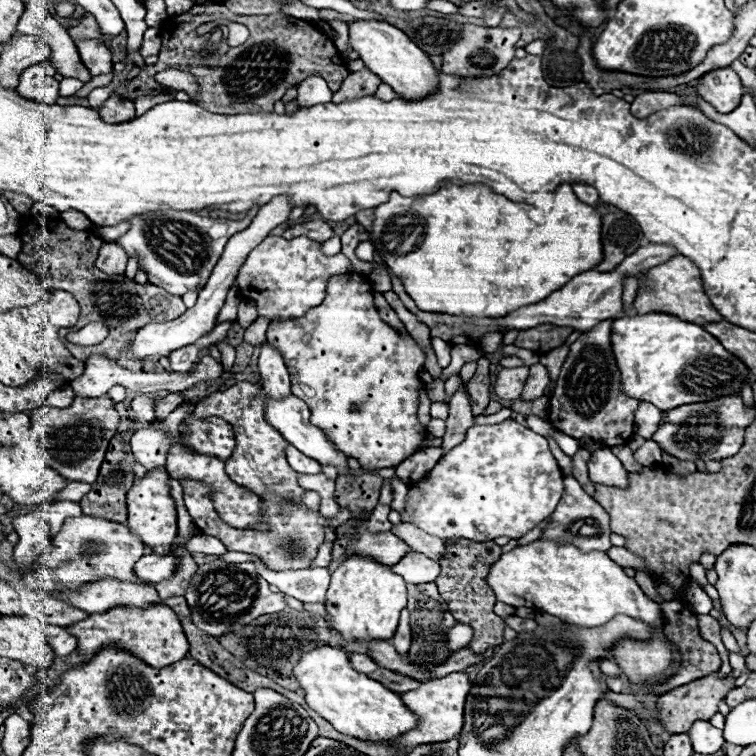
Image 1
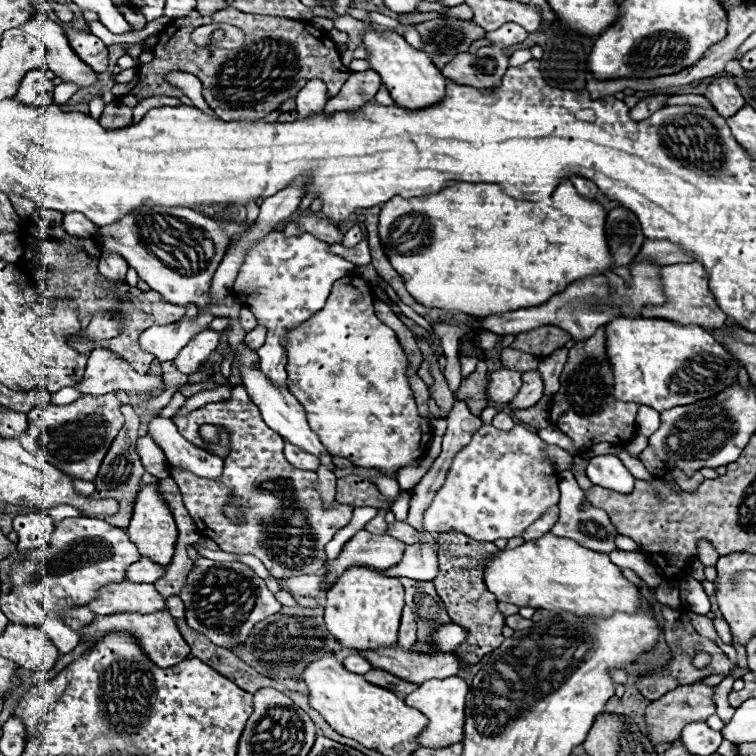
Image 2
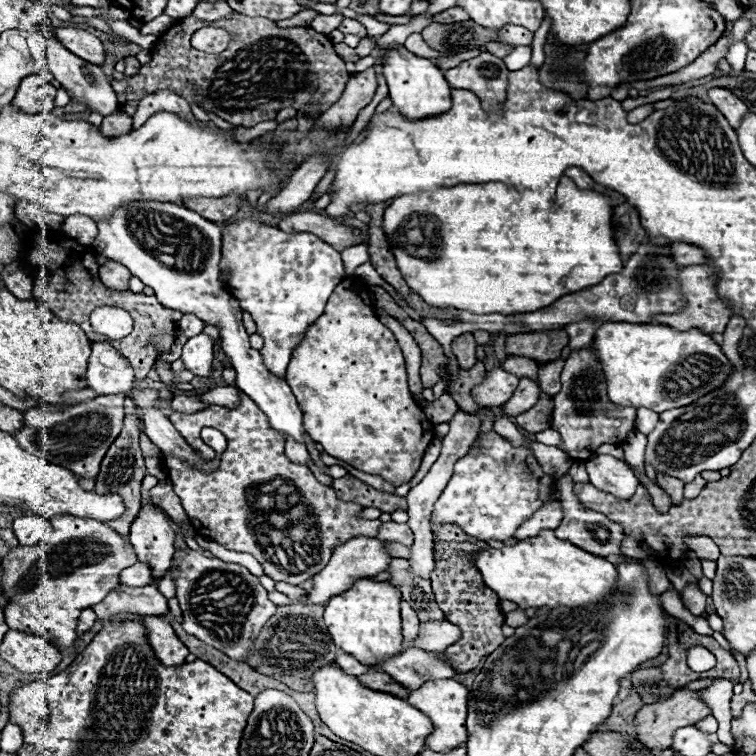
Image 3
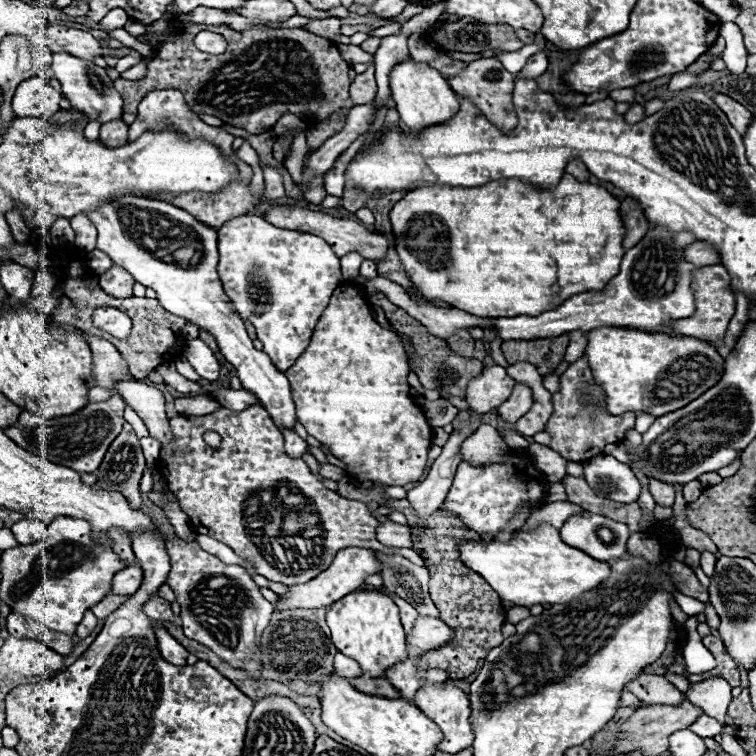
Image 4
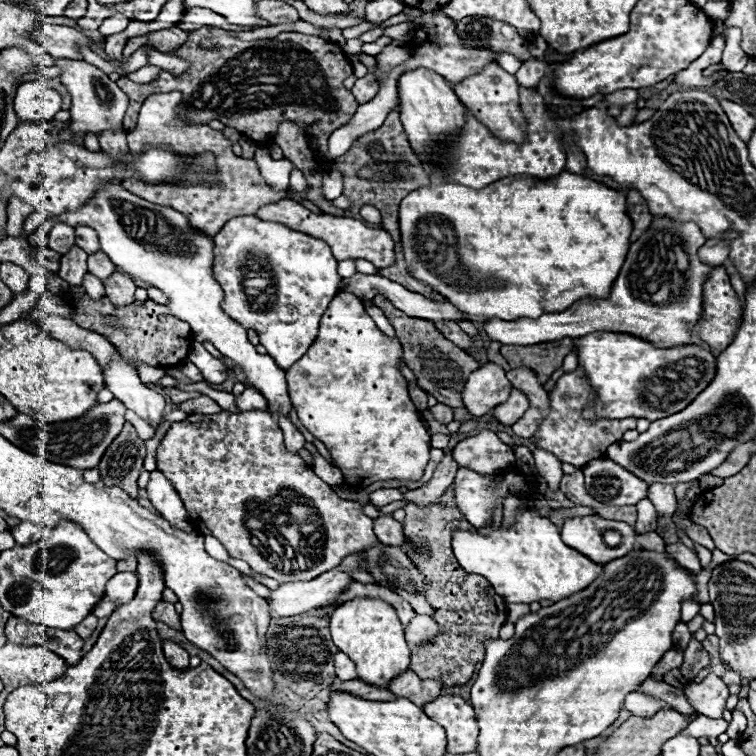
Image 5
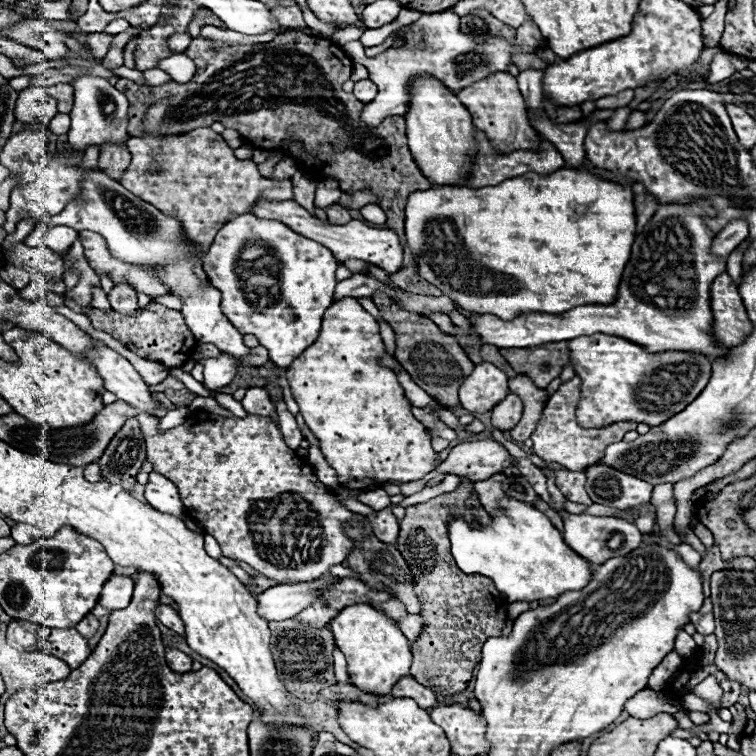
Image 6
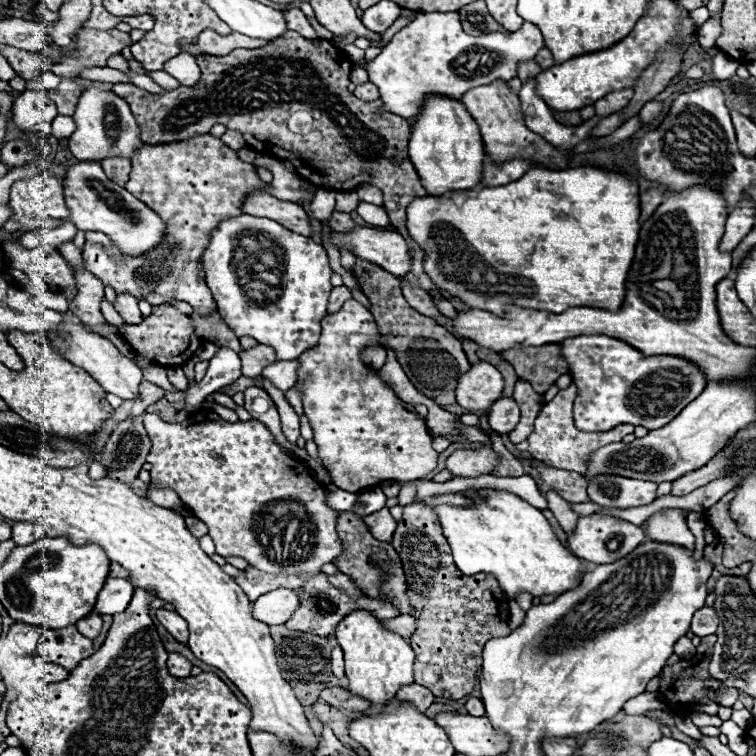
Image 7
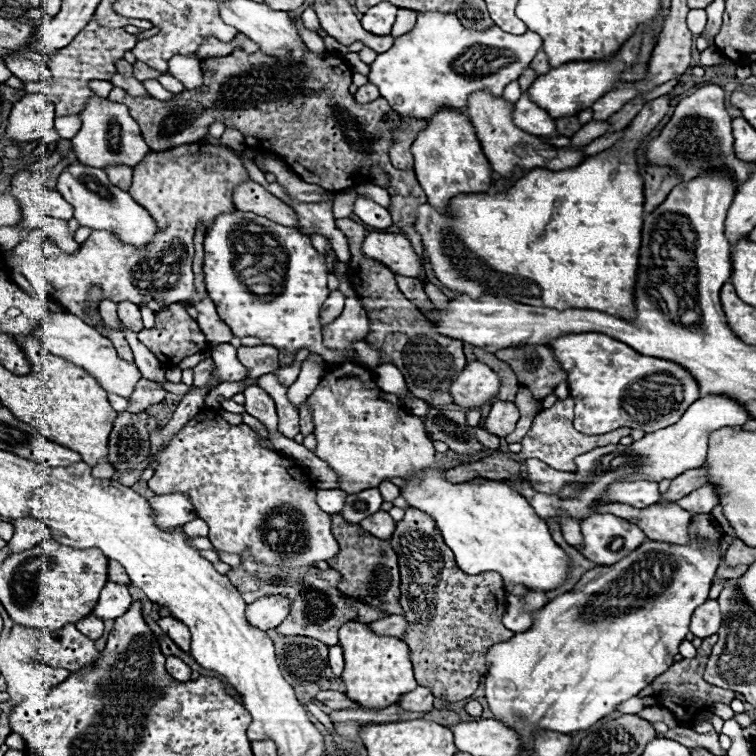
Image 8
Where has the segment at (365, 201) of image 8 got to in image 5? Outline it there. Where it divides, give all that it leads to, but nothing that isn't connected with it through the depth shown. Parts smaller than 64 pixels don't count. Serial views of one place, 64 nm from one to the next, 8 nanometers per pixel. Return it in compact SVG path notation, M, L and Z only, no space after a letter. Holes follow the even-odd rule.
M366 204L366 206L360 208L360 216L362 216L366 222L372 222L372 224L380 224L380 220L382 220L380 210L374 208L374 206L370 206L370 204Z

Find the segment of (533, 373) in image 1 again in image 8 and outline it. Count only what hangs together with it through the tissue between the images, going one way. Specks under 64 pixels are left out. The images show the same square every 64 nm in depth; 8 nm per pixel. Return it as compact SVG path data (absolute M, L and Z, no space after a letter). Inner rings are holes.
M494 402L488 418L484 420L484 428L498 438L506 438L510 432L514 432L518 420L520 420L520 412L518 412L516 404Z

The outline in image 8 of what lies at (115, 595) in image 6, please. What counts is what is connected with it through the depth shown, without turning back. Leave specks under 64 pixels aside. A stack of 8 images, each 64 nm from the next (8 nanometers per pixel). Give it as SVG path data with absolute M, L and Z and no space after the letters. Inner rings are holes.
M108 582L100 592L100 598L92 614L100 620L116 620L130 608L130 604L132 604L132 596L128 592L128 586Z

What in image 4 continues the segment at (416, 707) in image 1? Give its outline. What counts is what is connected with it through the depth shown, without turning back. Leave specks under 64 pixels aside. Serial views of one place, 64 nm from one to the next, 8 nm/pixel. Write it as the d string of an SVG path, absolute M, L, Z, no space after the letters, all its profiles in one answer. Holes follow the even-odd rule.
M444 682L440 686L426 686L416 694L414 704L442 728L444 740L438 746L440 752L460 752L472 748L472 710L470 700L462 690L458 690L450 682Z

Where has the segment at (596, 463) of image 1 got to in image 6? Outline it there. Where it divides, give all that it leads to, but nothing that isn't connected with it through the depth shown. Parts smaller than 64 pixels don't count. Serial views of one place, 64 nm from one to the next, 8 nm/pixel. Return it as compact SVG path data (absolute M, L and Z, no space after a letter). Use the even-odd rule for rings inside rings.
M592 464L586 470L586 476L588 476L586 482L588 496L596 504L626 510L648 504L652 498L652 488L654 488L652 484L628 476L624 472L618 472L614 468Z

